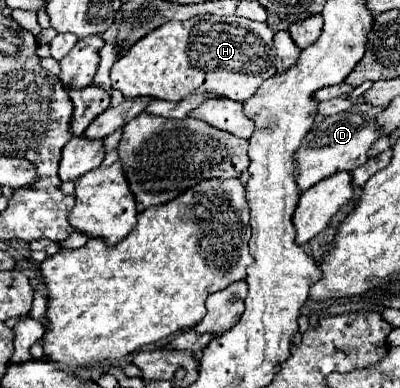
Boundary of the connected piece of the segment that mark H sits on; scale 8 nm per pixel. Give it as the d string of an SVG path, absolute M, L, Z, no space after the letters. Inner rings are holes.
M193 17L183 23L165 23L163 27L151 31L151 35L139 39L127 57L117 59L111 67L111 81L113 89L119 89L125 97L153 97L165 101L179 101L187 99L193 93L207 93L217 97L229 97L233 101L247 101L255 95L257 87L277 73L273 67L275 61L275 47L273 47L275 31L267 23L249 21L243 17Z

